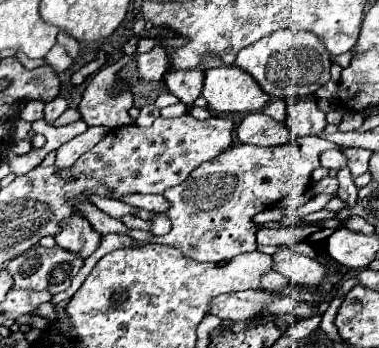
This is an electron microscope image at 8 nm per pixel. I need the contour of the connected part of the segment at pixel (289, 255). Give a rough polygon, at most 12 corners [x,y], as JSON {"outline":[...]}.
{"outline":[[291,246],[273,254],[273,270],[303,286],[317,286],[323,264]]}

